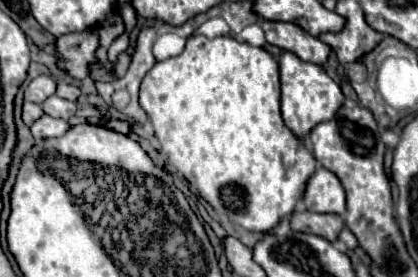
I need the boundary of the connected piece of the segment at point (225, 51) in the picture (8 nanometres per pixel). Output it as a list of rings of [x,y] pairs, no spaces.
[[[193,33],[189,39],[187,39],[187,45],[183,49],[181,55],[177,57],[171,57],[171,59],[165,59],[165,61],[159,61],[153,65],[153,69],[145,75],[143,83],[141,83],[141,97],[139,97],[139,103],[141,107],[145,109],[147,117],[151,119],[153,123],[153,129],[155,129],[155,135],[163,147],[163,151],[167,153],[169,161],[177,167],[177,171],[201,193],[201,197],[221,215],[229,217],[233,223],[249,229],[249,231],[261,231],[261,233],[267,233],[271,231],[283,217],[291,215],[293,213],[293,207],[295,203],[303,197],[303,189],[305,189],[305,181],[313,175],[315,171],[315,157],[309,153],[309,149],[305,147],[305,143],[301,139],[297,139],[283,123],[281,119],[281,109],[279,109],[279,65],[277,65],[277,59],[265,51],[263,47],[253,47],[249,43],[243,43],[243,41],[237,41],[235,37],[231,35],[223,35],[223,37],[213,37],[213,39],[207,39],[205,35],[199,35],[199,33]]]

